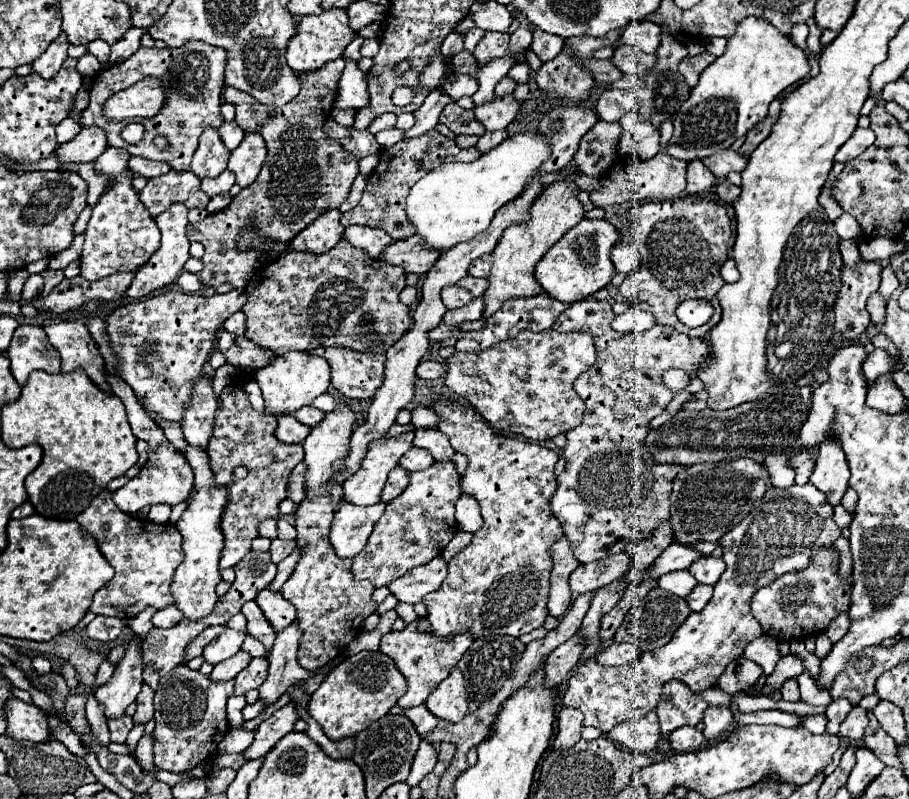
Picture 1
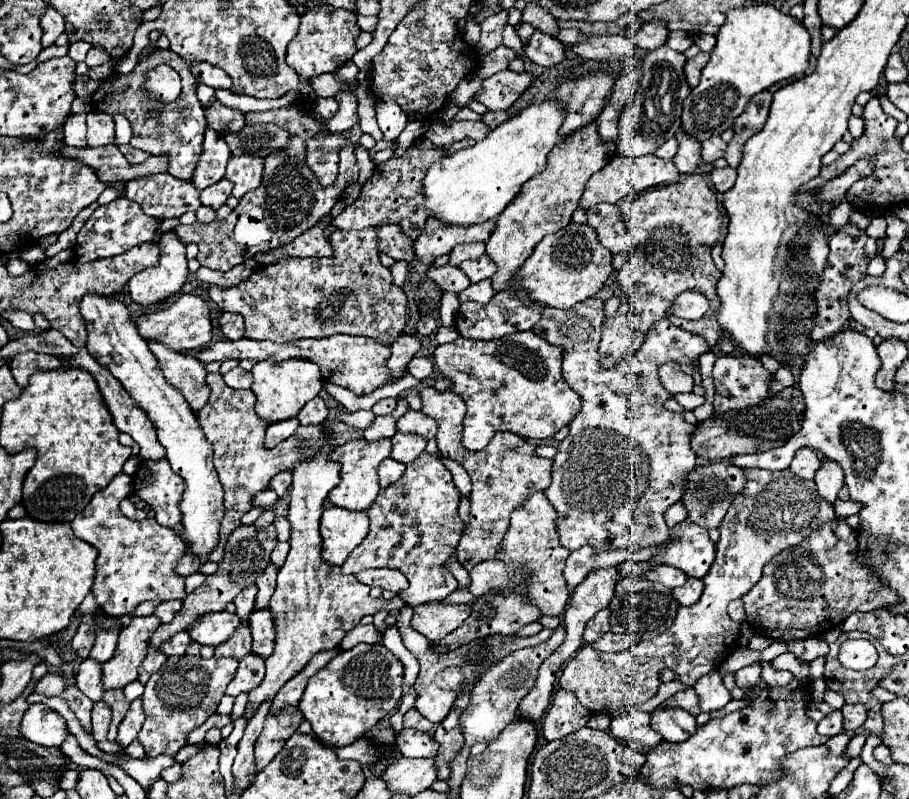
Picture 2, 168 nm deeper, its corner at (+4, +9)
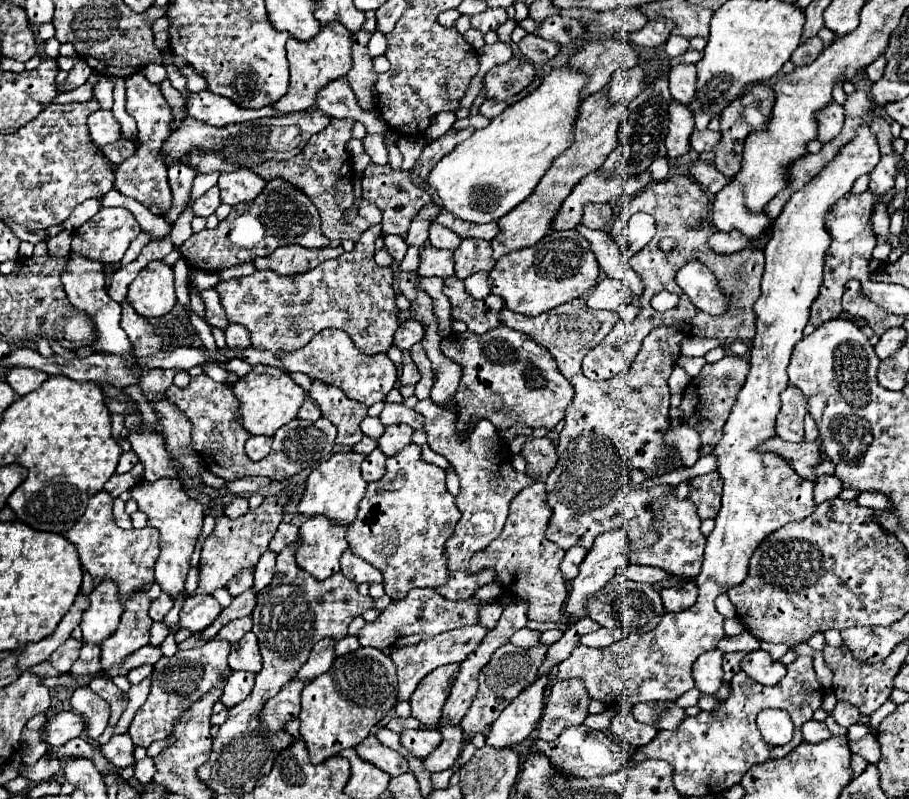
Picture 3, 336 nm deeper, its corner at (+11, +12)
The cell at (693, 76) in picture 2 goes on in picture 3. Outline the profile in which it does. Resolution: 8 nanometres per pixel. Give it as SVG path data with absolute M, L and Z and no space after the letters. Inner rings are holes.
M679 64L673 66L669 72L669 90L671 96L681 102L681 104L689 104L695 98L695 90L697 90L697 76L695 76L695 66L693 64Z

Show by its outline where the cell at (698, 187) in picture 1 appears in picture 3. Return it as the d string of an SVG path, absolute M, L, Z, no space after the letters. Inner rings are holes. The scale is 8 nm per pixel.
M673 100L669 104L669 134L665 138L669 158L683 156L689 150L689 136L693 128L693 114L689 114L689 108Z

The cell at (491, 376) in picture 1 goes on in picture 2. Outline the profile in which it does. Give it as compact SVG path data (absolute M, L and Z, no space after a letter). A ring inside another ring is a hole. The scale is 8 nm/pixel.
M518 331L492 341L458 337L452 343L438 345L434 363L452 381L452 391L468 405L462 445L480 451L498 431L512 431L524 439L546 439L570 425L582 403L562 377L562 359L560 345L550 345L534 331Z

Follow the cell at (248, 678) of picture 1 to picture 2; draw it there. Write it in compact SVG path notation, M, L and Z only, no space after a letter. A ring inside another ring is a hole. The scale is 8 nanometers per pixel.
M250 653L246 659L240 661L240 667L234 679L230 681L226 693L236 697L242 691L252 691L262 683L262 679L264 679L264 657L256 657L254 653Z

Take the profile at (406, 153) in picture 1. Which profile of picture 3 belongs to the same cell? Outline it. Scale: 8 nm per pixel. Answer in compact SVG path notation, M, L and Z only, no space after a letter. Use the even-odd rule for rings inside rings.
M451 128L447 134L443 134L441 138L437 138L435 142L427 144L421 158L417 160L415 168L411 172L405 172L405 170L391 170L391 166L377 166L377 164L369 164L363 172L363 180L361 180L361 186L363 186L363 198L377 204L377 208L383 212L383 222L381 222L381 228L383 228L383 234L397 234L401 238L407 238L407 230L409 230L409 224L411 220L417 216L417 212L427 204L431 202L431 198L427 196L427 192L423 192L419 188L419 182L433 170L433 166L443 158L447 156L457 144L461 144L463 140L467 140L475 130L473 128L465 128L465 130L455 130Z

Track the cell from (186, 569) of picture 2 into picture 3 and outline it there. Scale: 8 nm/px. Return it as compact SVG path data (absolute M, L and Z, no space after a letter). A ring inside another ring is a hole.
M161 478L155 484L141 480L135 488L131 488L131 498L137 502L139 510L147 514L147 526L157 528L161 534L161 538L159 538L161 554L155 564L155 580L161 586L161 590L165 594L173 596L173 600L175 600L183 592L185 578L191 568L189 558L195 550L195 542L201 532L201 522L203 522L203 514L205 514L203 506L199 502L189 500L177 480L167 480L167 478Z

